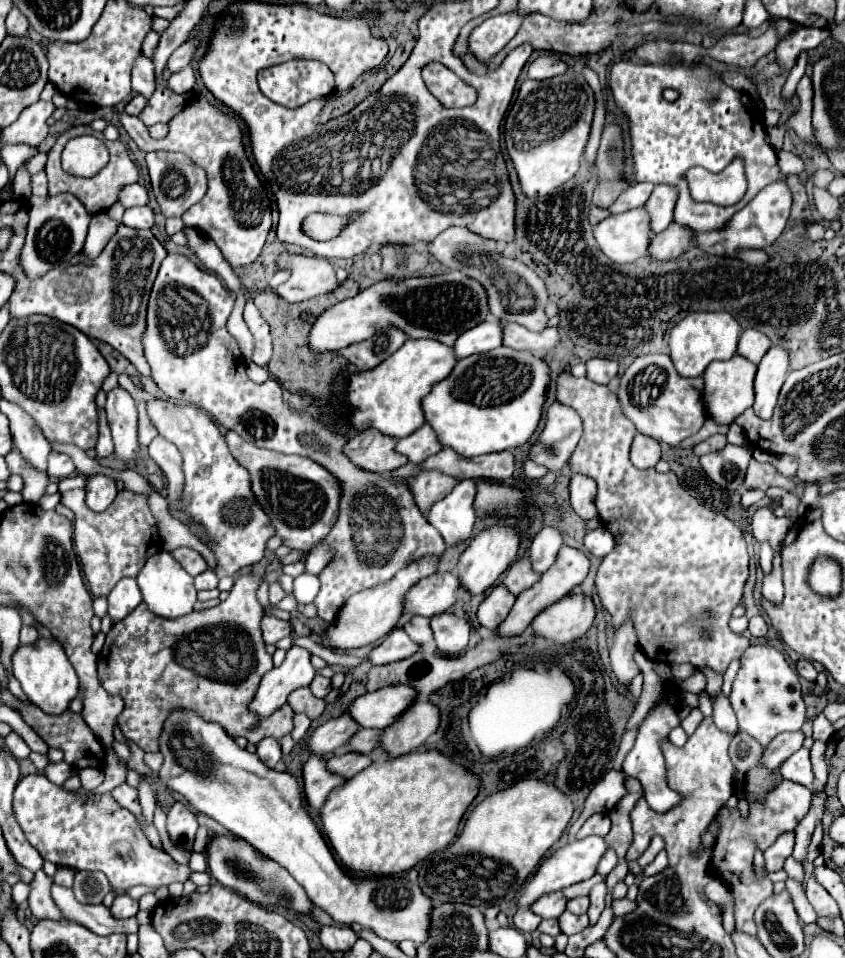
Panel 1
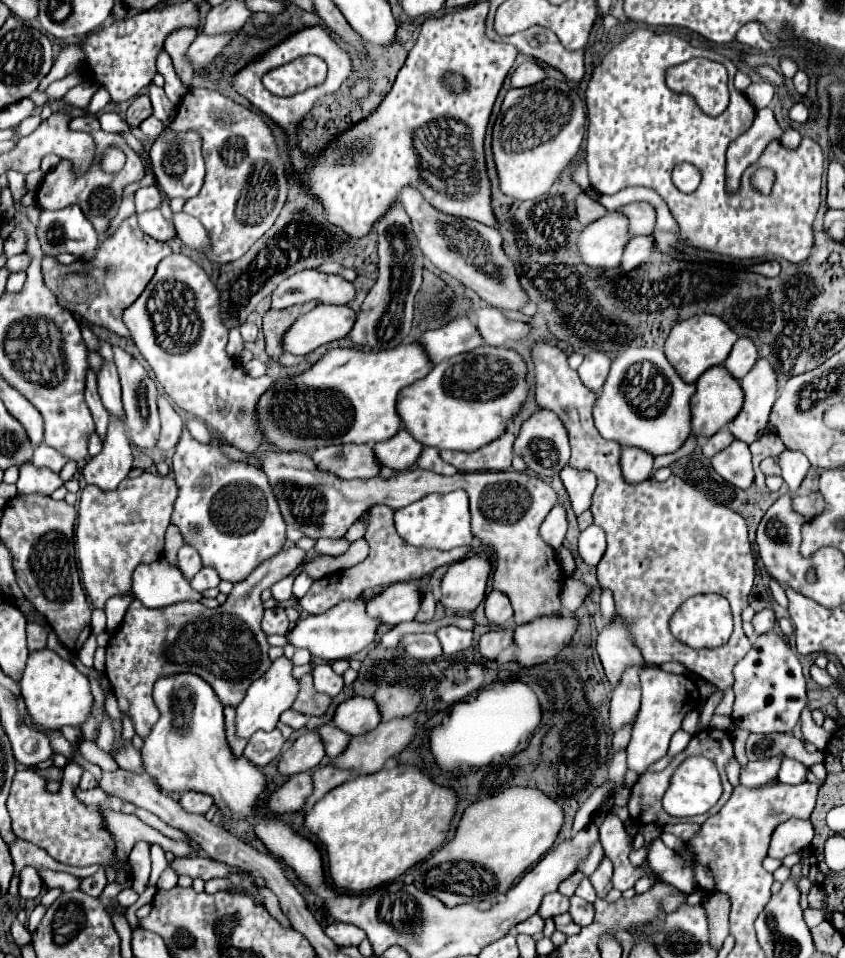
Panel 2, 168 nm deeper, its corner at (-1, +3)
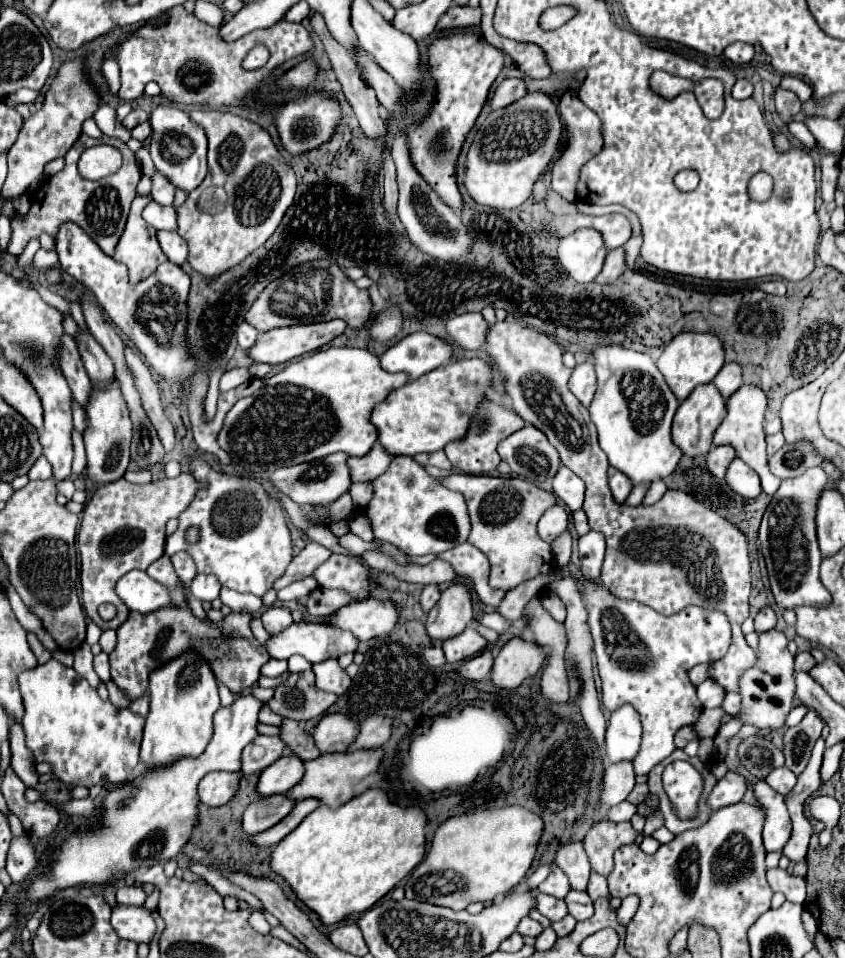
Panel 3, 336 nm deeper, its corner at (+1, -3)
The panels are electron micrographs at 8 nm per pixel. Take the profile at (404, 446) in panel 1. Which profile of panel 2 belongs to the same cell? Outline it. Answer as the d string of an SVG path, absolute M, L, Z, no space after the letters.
M399 429L391 439L373 445L377 465L391 467L391 469L407 469L415 465L417 457L421 455L419 453L421 449L423 445L417 445L413 437L405 433L405 429Z

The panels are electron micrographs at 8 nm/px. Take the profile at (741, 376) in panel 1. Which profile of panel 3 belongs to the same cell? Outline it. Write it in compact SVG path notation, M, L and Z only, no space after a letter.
M709 383L707 387L695 387L695 391L691 393L691 399L687 399L687 403L681 403L675 413L673 441L689 457L705 455L713 445L713 433L717 431L719 423L723 423L725 411L727 411L727 399L723 399L723 395L715 391L713 383Z

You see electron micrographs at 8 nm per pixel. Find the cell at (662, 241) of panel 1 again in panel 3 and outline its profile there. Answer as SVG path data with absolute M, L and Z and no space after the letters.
M623 247L615 249L615 251L609 251L607 259L605 259L605 265L603 265L603 271L597 275L597 283L599 285L609 285L613 283L623 271L627 269L627 263L623 263Z

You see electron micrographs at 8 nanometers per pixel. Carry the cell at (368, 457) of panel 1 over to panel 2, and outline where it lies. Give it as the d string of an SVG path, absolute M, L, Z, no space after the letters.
M331 445L315 449L309 455L319 471L339 479L371 479L379 473L369 445Z

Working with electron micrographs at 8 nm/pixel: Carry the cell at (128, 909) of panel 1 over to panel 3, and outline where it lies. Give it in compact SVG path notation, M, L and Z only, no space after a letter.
M119 885L117 889L117 901L121 905L129 905L129 907L139 907L145 901L145 893L139 885Z

